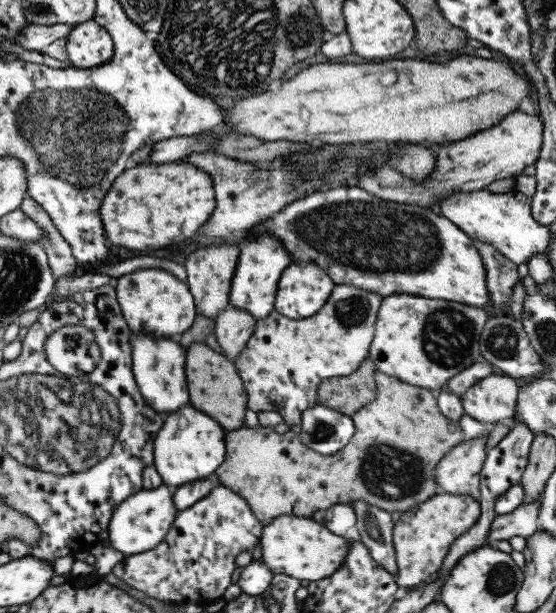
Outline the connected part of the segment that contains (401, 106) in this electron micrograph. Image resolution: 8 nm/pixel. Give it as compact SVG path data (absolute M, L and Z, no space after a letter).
M460 55L455 60L449 60L449 62L443 62L443 64L431 64L431 62L419 62L419 60L389 60L383 62L383 64L339 64L339 62L329 63L316 63L309 65L306 68L302 68L299 74L293 78L293 80L287 80L281 84L279 90L275 92L265 92L265 94L259 94L259 96L253 96L249 100L239 100L233 108L231 108L231 114L225 116L223 123L227 123L234 132L241 134L248 134L261 140L266 141L291 141L298 143L309 143L310 141L319 141L320 143L327 144L391 144L399 140L403 142L429 142L429 144L443 144L445 140L451 142L451 140L463 140L483 128L489 128L493 124L497 124L505 114L517 111L519 102L528 96L529 84L527 78L515 74L515 70L511 70L509 64L505 64L503 60L494 60L492 58L485 59L478 57L477 55Z

